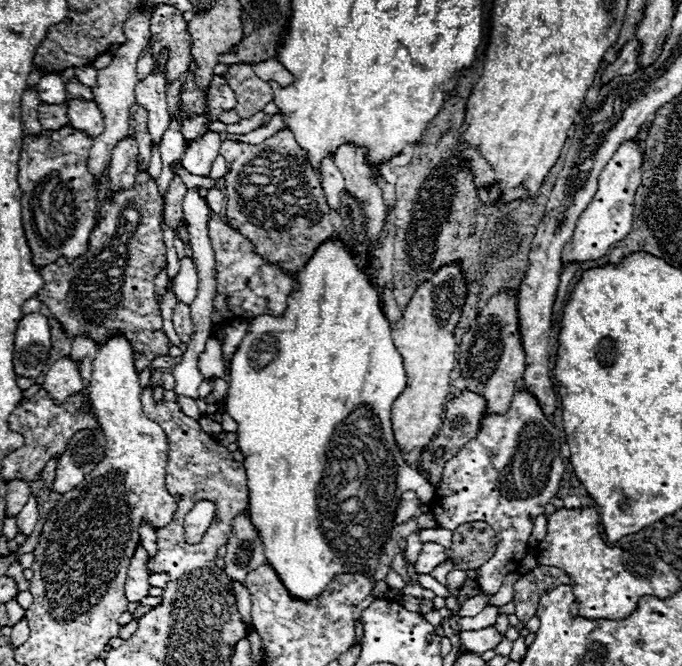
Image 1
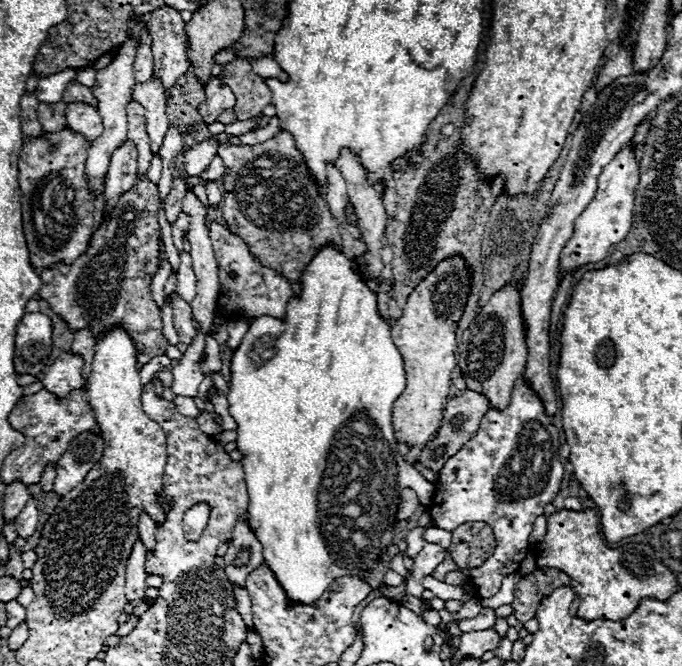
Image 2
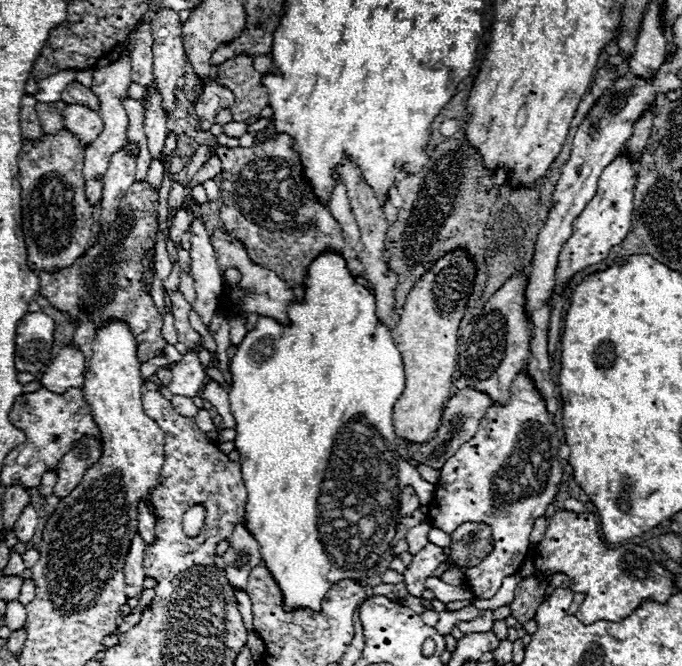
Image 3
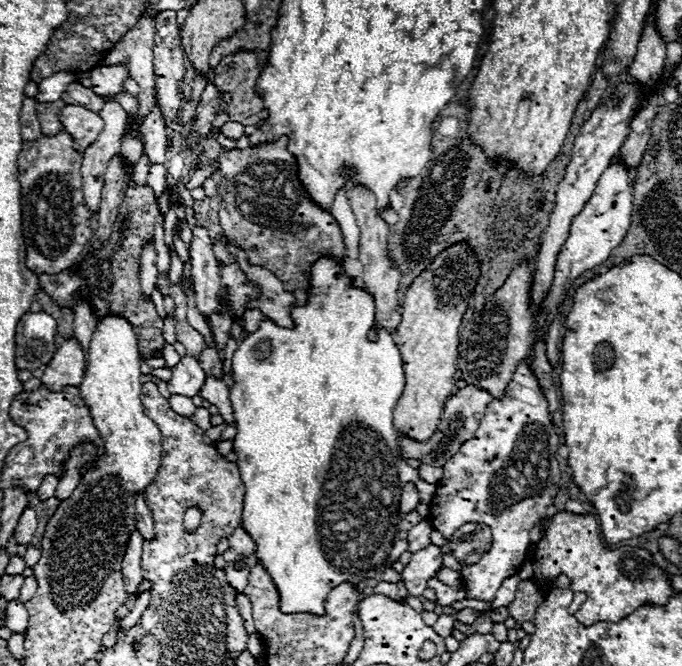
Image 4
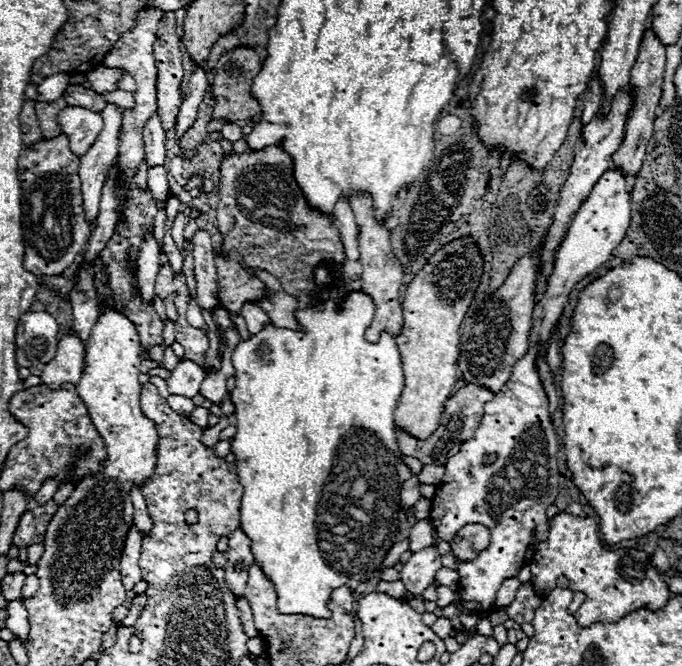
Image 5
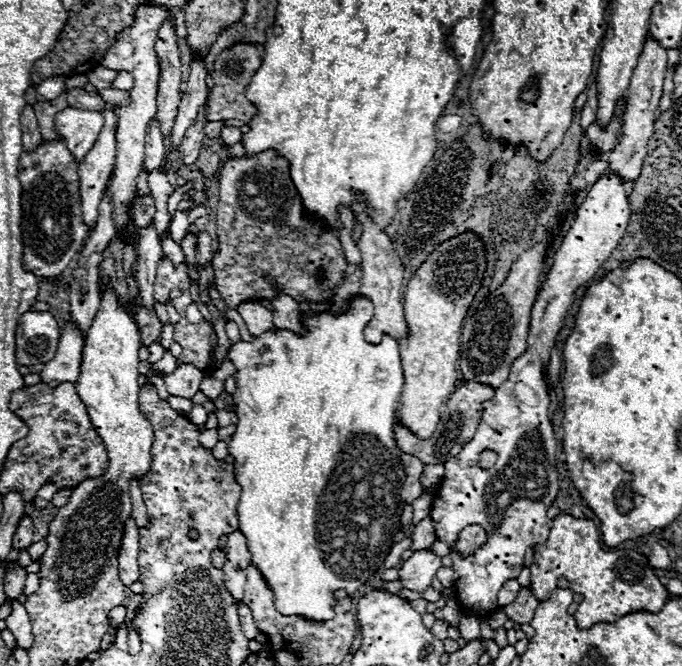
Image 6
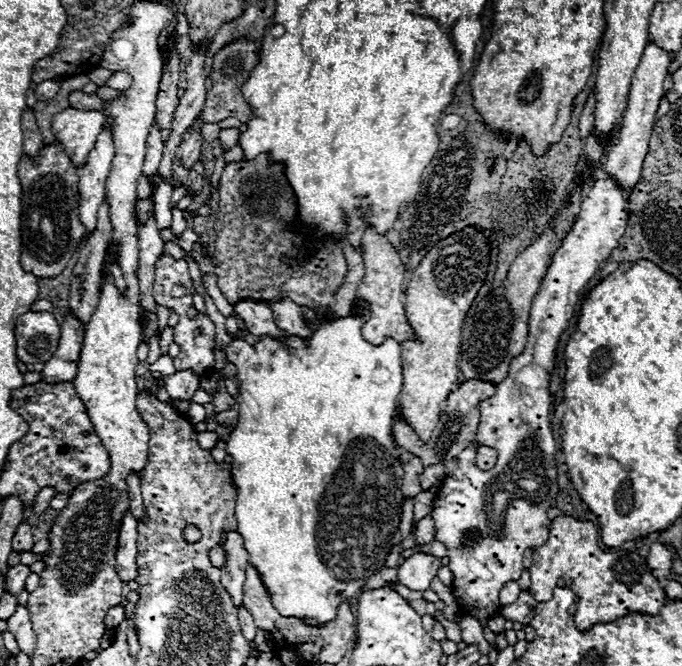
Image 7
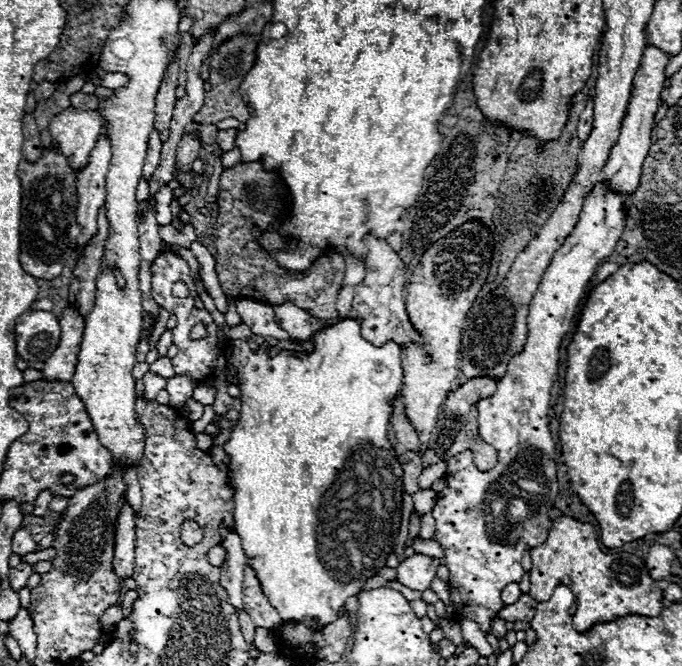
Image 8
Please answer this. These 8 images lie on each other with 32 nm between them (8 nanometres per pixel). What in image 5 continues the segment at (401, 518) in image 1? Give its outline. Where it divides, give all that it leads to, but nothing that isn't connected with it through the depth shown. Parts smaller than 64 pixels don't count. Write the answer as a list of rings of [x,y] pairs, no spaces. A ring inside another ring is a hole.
[[[416,478],[406,480],[406,482],[402,484],[400,498],[402,498],[402,510],[414,508],[414,504],[420,500],[420,490],[418,490],[418,480],[416,480]]]

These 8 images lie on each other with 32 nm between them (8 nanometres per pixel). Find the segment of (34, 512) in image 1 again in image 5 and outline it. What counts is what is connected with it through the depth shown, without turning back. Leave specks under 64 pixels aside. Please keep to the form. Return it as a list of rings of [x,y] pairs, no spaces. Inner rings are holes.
[[[26,510],[18,522],[18,528],[14,534],[14,544],[16,546],[30,546],[34,530],[36,530],[36,518],[32,516],[32,512]]]

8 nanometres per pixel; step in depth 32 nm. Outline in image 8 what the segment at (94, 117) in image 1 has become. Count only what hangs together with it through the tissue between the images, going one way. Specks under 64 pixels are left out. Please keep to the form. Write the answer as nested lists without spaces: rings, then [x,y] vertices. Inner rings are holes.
[[[72,106],[56,114],[50,122],[54,146],[60,148],[74,170],[80,170],[88,164],[90,150],[96,146],[100,132],[102,116],[98,112],[74,110]]]

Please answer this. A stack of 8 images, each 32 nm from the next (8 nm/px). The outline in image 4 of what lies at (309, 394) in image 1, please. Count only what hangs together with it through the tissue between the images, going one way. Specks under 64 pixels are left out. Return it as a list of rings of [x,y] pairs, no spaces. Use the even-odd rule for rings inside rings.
[[[322,256],[318,262],[310,268],[310,290],[308,290],[308,302],[304,306],[294,306],[292,318],[294,318],[294,328],[280,328],[274,324],[270,318],[262,320],[258,330],[254,334],[248,334],[240,344],[238,350],[232,356],[232,378],[234,386],[230,390],[230,402],[232,402],[232,412],[236,418],[236,436],[234,436],[234,452],[238,454],[238,466],[240,466],[240,478],[246,488],[246,500],[244,500],[244,512],[242,512],[242,526],[246,532],[254,538],[256,542],[256,552],[260,558],[260,564],[268,570],[272,576],[278,592],[280,592],[280,610],[282,612],[310,612],[310,614],[324,614],[324,600],[328,592],[342,584],[342,582],[352,582],[358,584],[364,580],[372,568],[378,568],[384,558],[388,556],[392,548],[392,540],[396,536],[398,524],[400,524],[400,488],[406,482],[414,482],[416,490],[422,498],[422,502],[430,504],[432,496],[436,492],[434,484],[428,484],[420,480],[418,472],[408,466],[402,458],[400,444],[398,444],[398,434],[392,424],[392,410],[402,396],[404,390],[404,368],[402,368],[402,358],[398,352],[398,346],[394,344],[390,332],[386,328],[378,330],[378,340],[372,342],[368,340],[368,332],[374,328],[374,296],[368,294],[364,288],[352,286],[352,278],[346,276],[342,260],[334,256]],[[352,510],[362,518],[360,528],[352,528],[348,534],[336,534],[332,530],[332,524],[344,518],[344,512]]]

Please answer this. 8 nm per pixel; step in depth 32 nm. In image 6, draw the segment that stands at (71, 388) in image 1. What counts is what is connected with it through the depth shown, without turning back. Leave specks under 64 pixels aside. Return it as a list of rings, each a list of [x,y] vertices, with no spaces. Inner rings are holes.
[[[70,322],[62,330],[56,356],[44,364],[44,370],[40,374],[42,382],[58,386],[58,382],[76,382],[80,376],[80,364],[82,364],[82,350],[84,350],[84,338],[80,330]]]

